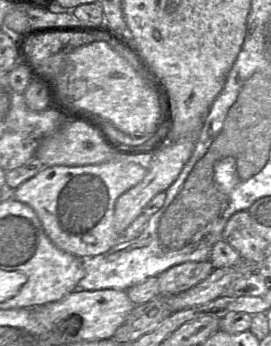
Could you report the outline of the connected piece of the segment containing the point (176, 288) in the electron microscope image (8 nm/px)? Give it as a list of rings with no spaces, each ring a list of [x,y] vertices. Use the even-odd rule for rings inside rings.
[[[209,260],[173,266],[157,276],[161,296],[174,296],[189,290],[204,281],[213,270]]]

